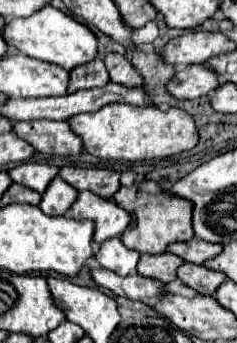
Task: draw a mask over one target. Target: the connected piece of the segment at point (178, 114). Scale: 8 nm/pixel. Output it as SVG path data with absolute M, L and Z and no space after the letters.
M110 103L106 107L100 107L100 111L70 117L68 125L78 137L82 137L84 153L114 161L166 159L182 151L188 151L198 143L198 129L194 125L194 119L186 111L176 107L164 113L158 107L134 107L128 103Z

